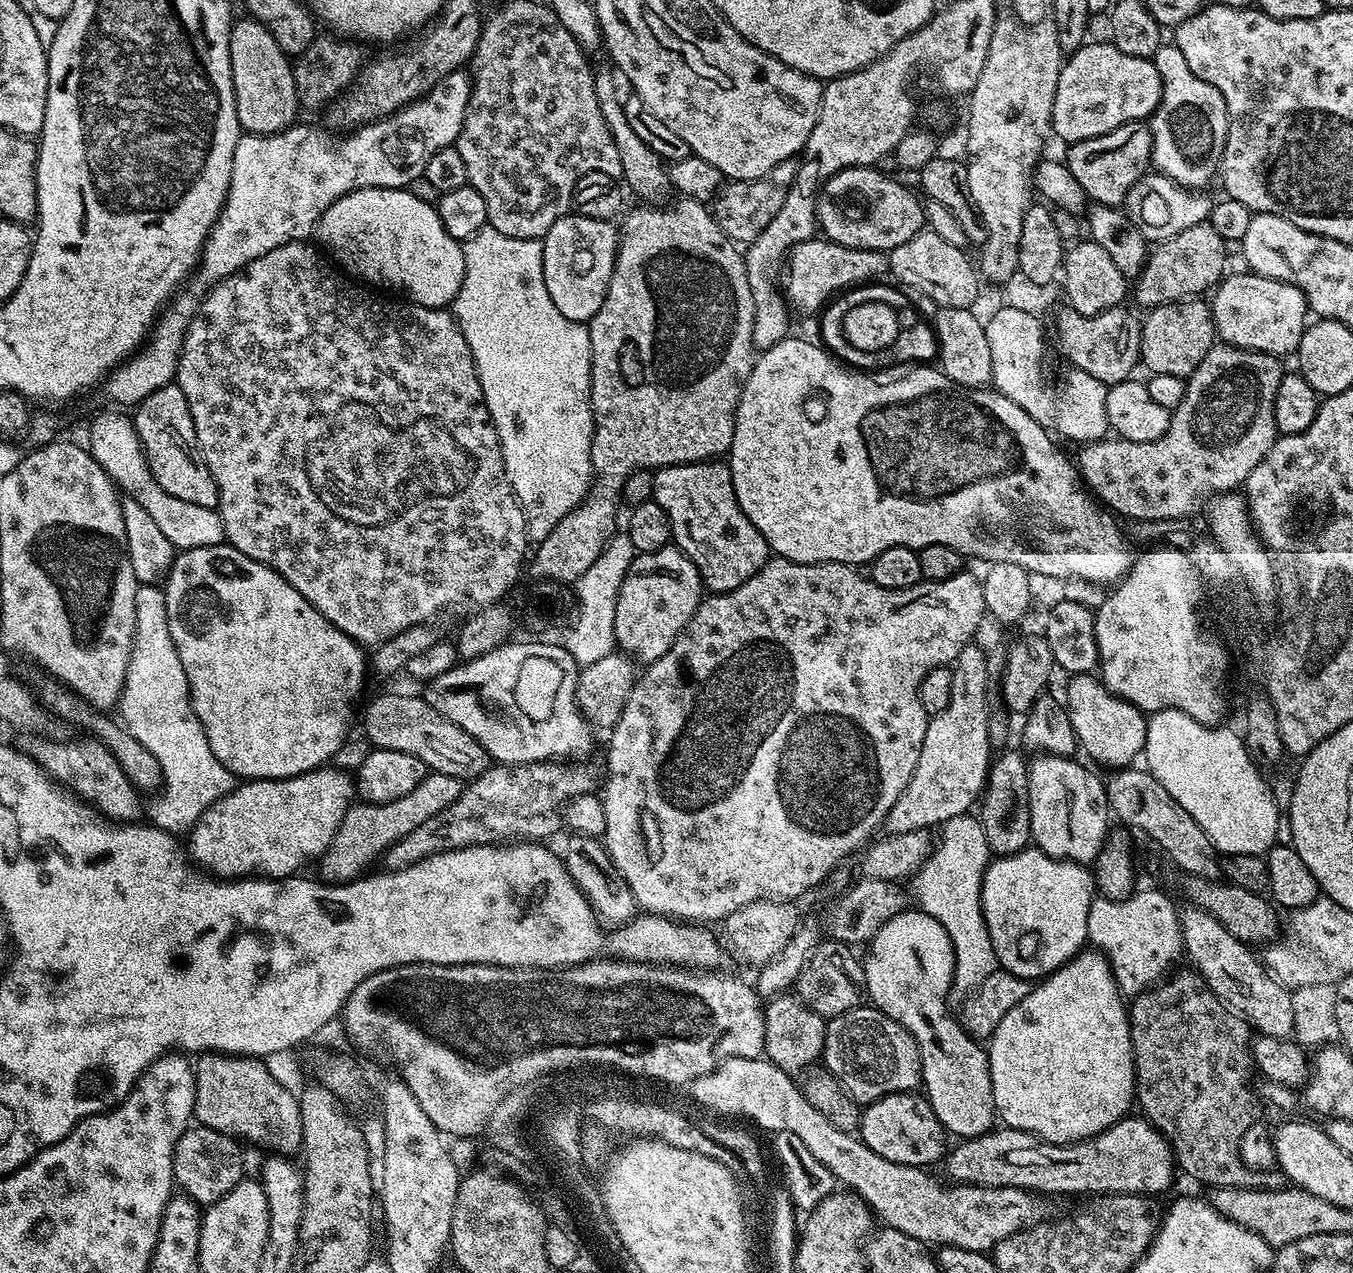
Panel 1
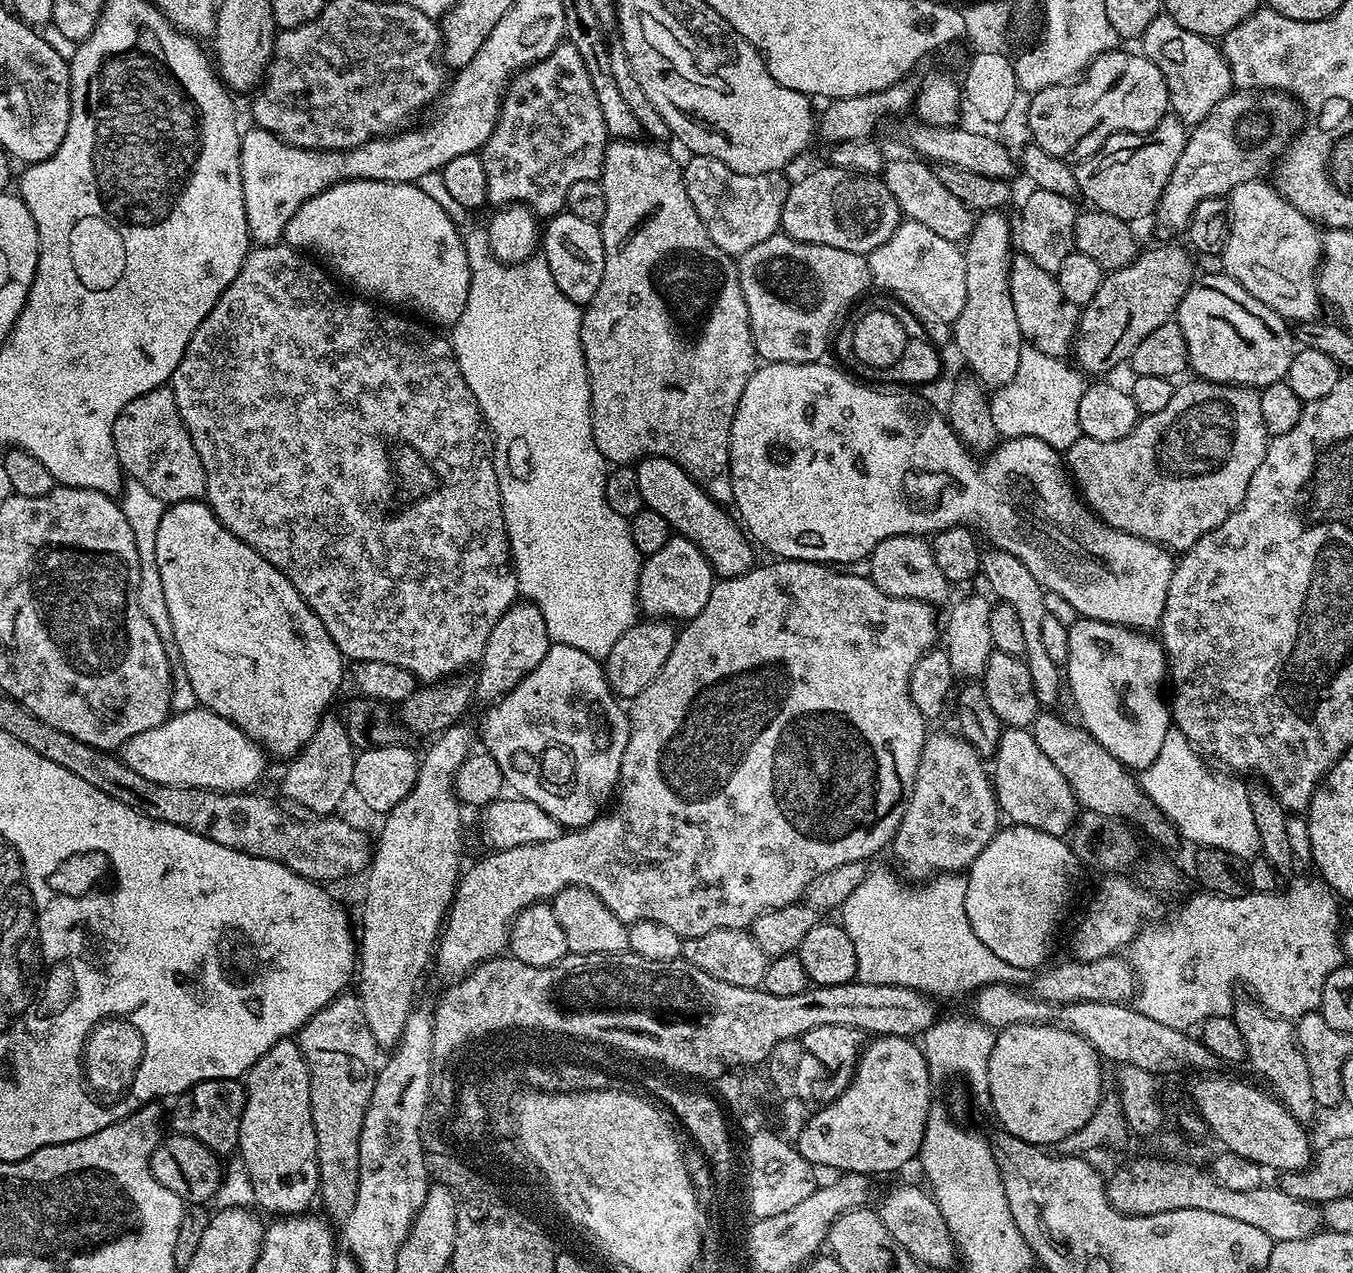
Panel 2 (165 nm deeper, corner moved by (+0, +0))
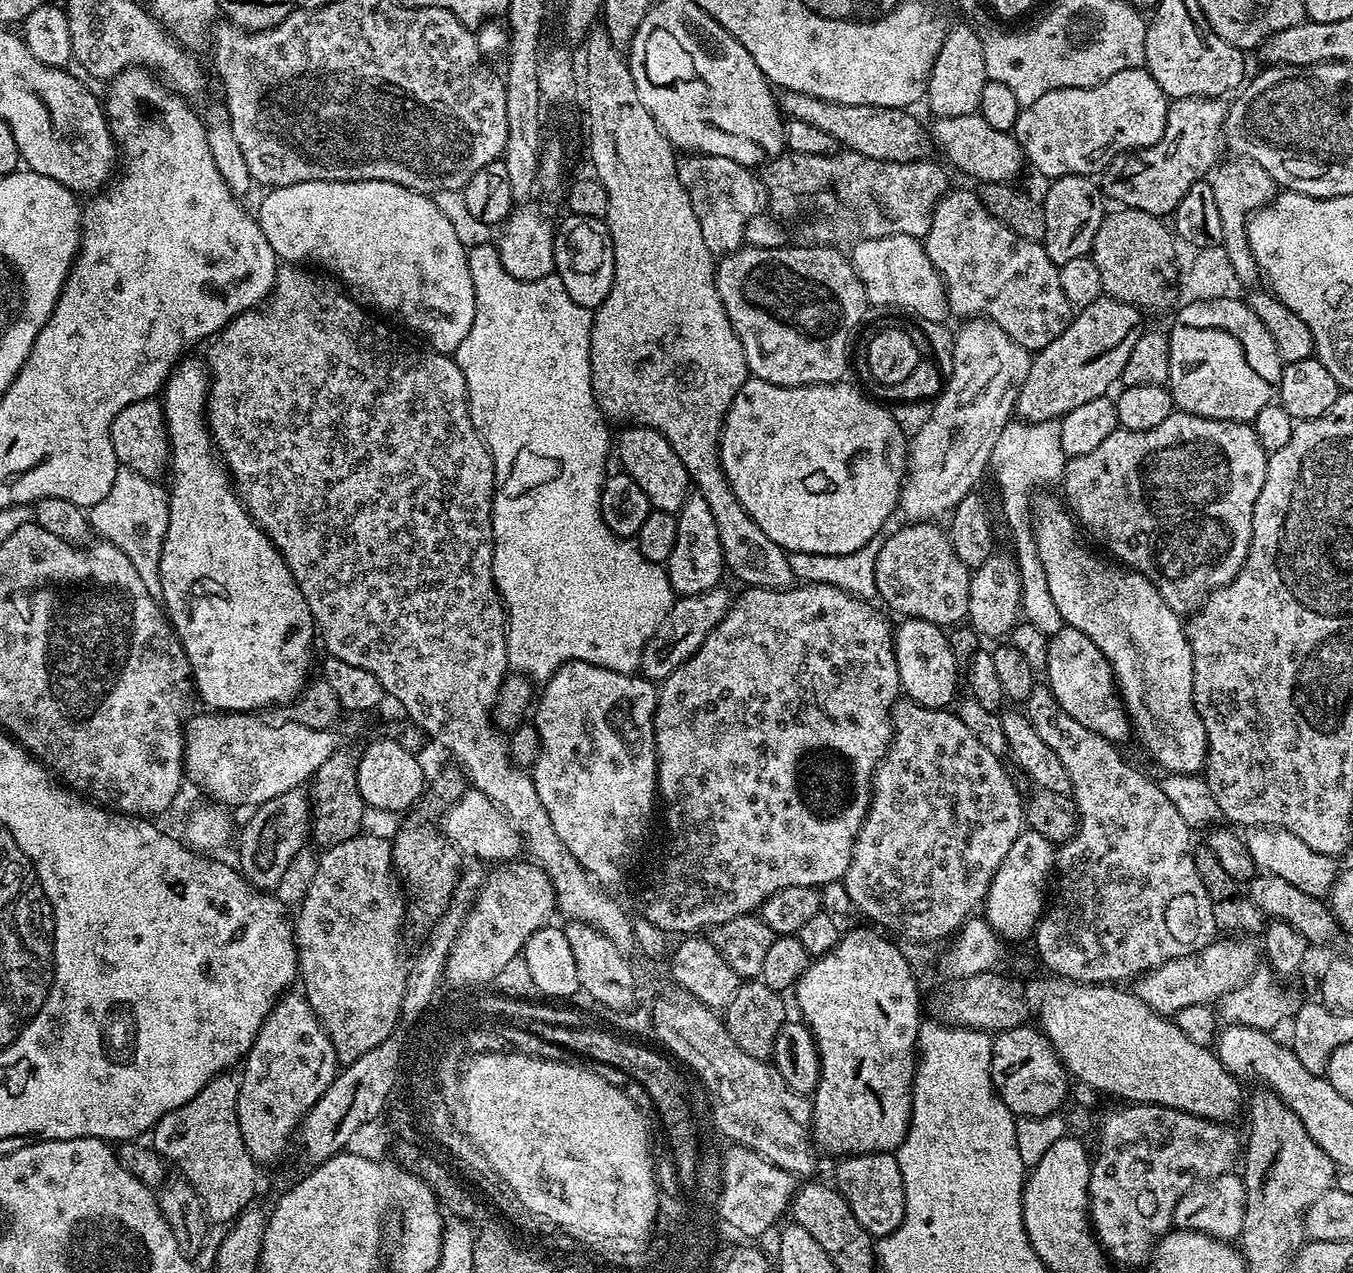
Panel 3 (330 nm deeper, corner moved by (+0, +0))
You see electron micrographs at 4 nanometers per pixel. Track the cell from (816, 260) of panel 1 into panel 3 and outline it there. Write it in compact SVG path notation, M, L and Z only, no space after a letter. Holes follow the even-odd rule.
M799 246L749 248L729 252L716 265L716 289L726 314L742 342L749 373L757 380L797 388L807 384L834 384L845 379L852 331L870 311L868 295L851 259L839 247Z

